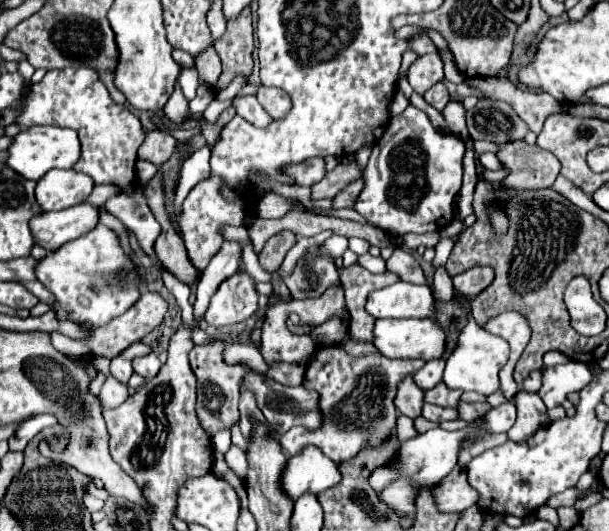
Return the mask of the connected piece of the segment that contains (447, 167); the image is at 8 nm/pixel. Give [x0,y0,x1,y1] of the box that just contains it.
[355,106,465,236]

